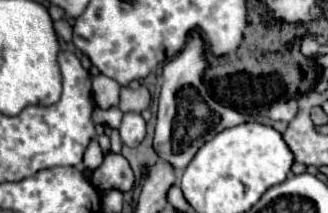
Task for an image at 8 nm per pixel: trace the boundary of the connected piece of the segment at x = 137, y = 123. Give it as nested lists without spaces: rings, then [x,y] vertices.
[[[126,112],[120,126],[120,138],[126,146],[138,146],[146,136],[146,122],[136,112]]]

